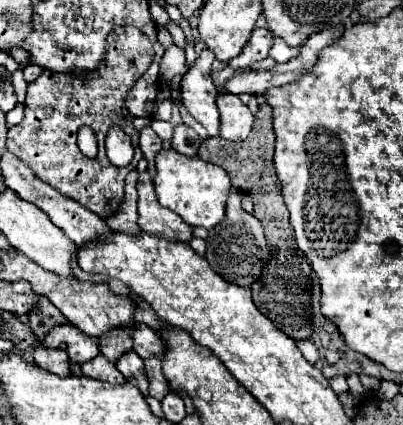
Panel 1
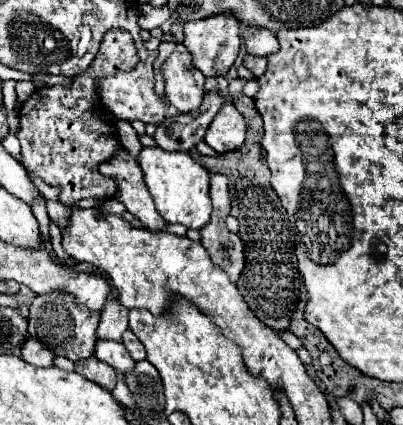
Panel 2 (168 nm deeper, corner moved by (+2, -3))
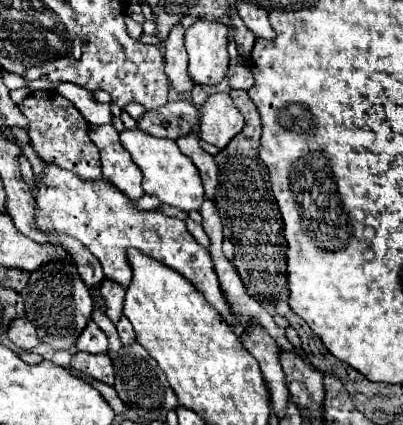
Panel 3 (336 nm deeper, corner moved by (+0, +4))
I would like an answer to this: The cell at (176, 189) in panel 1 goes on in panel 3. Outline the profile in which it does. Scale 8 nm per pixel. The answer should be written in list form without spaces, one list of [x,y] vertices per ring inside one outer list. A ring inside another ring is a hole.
[[[126,129],[126,131],[122,131],[120,133],[120,141],[130,151],[134,163],[140,167],[140,171],[144,175],[142,187],[144,187],[146,195],[158,197],[164,205],[178,207],[178,209],[182,209],[186,213],[198,211],[202,207],[202,203],[204,203],[204,189],[202,189],[200,173],[198,173],[196,165],[192,163],[192,159],[186,157],[178,149],[178,145],[174,141],[152,137],[150,133],[144,133],[140,129]]]

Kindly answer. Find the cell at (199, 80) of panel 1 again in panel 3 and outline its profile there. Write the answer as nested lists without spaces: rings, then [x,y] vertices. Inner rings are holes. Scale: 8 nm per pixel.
[[[176,25],[168,39],[164,41],[164,61],[166,61],[166,75],[172,87],[178,93],[190,93],[194,89],[194,81],[188,75],[188,55],[184,49],[184,29]]]

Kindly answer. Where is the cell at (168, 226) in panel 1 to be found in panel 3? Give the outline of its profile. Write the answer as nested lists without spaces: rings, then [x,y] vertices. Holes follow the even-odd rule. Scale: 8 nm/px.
[[[102,125],[92,127],[92,141],[100,149],[100,161],[102,161],[102,175],[122,193],[126,193],[128,199],[136,201],[144,197],[142,189],[142,173],[140,167],[134,165],[130,153],[126,153],[124,145],[120,143],[120,133],[114,129],[114,125]]]

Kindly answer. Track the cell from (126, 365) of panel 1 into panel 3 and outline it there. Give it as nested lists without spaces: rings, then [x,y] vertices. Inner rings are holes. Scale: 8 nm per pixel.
[[[90,321],[88,329],[84,329],[84,333],[80,335],[76,347],[78,351],[86,351],[86,353],[108,353],[108,337],[94,321]]]

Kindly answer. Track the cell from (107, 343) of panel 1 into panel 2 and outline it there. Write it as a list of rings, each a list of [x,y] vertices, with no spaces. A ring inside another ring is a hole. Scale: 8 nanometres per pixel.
[[[110,298],[106,302],[106,308],[102,308],[100,312],[100,324],[96,334],[98,338],[120,342],[126,330],[128,330],[128,308],[124,308],[118,300]]]

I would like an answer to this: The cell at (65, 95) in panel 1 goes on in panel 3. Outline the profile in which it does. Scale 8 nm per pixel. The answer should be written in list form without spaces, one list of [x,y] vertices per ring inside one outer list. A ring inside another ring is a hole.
[[[34,91],[18,107],[28,119],[30,147],[36,151],[38,157],[42,157],[48,165],[56,165],[76,173],[84,181],[102,179],[100,153],[90,139],[90,123],[66,97],[56,91]]]

